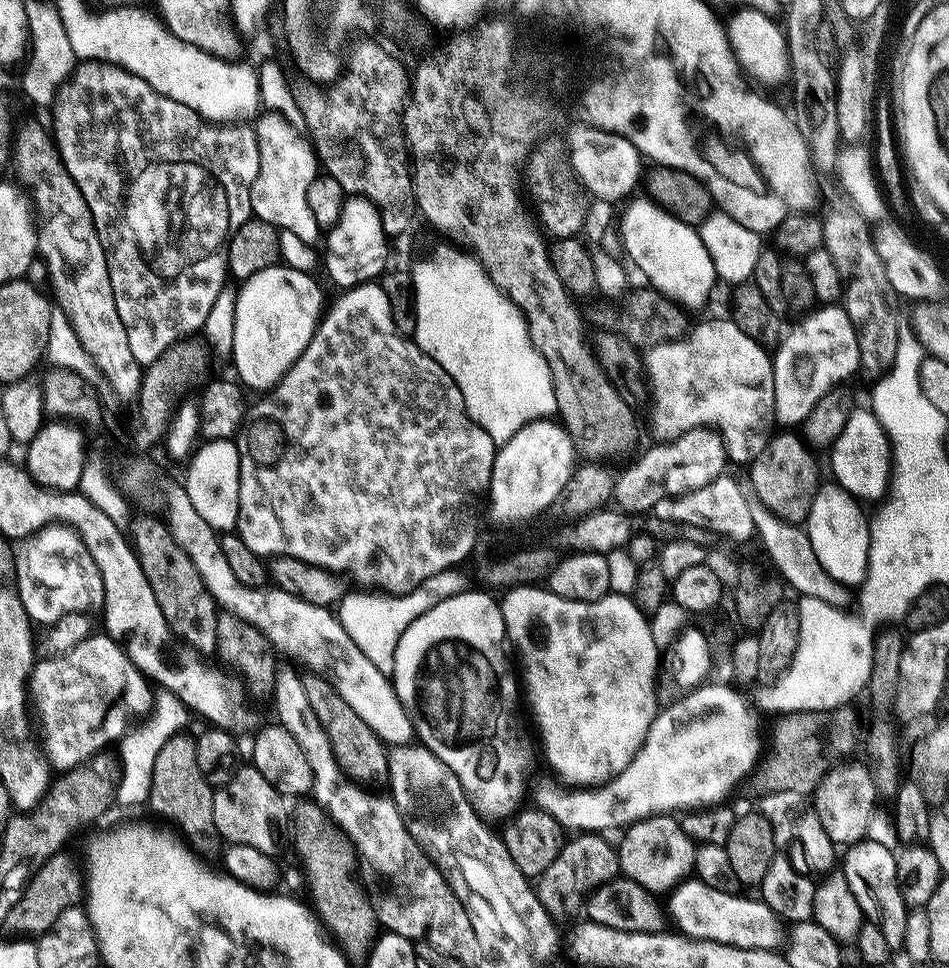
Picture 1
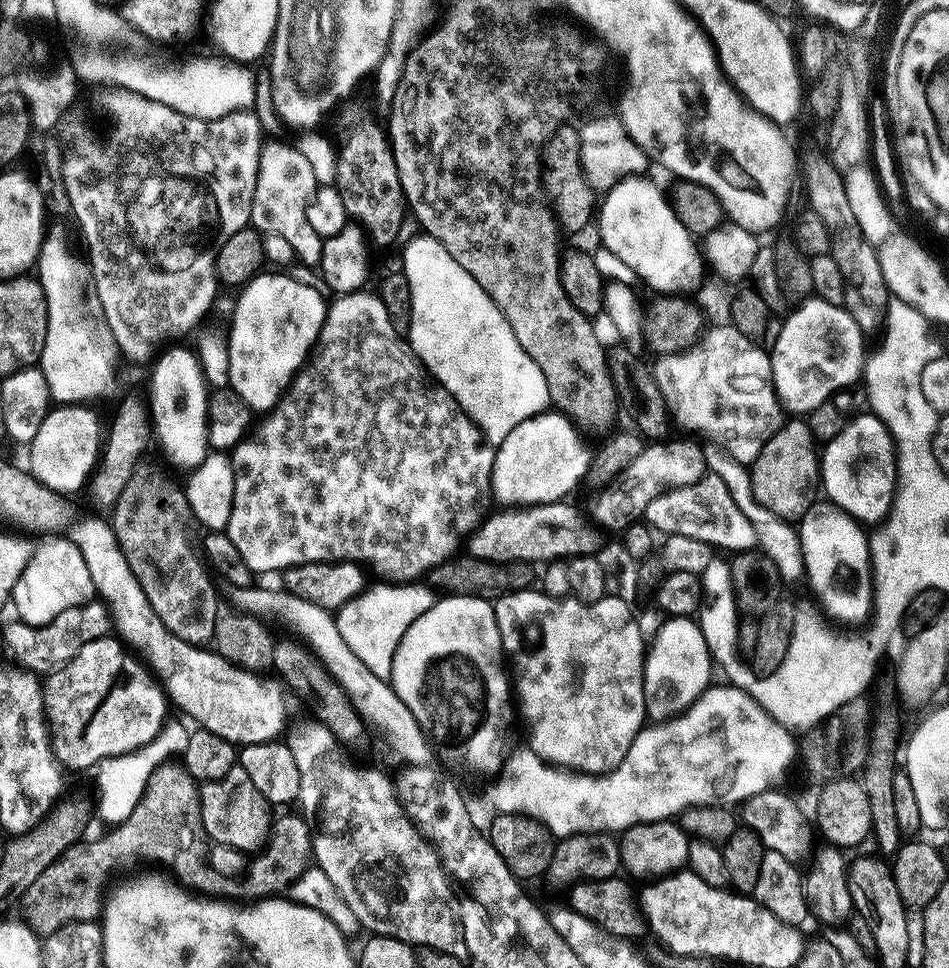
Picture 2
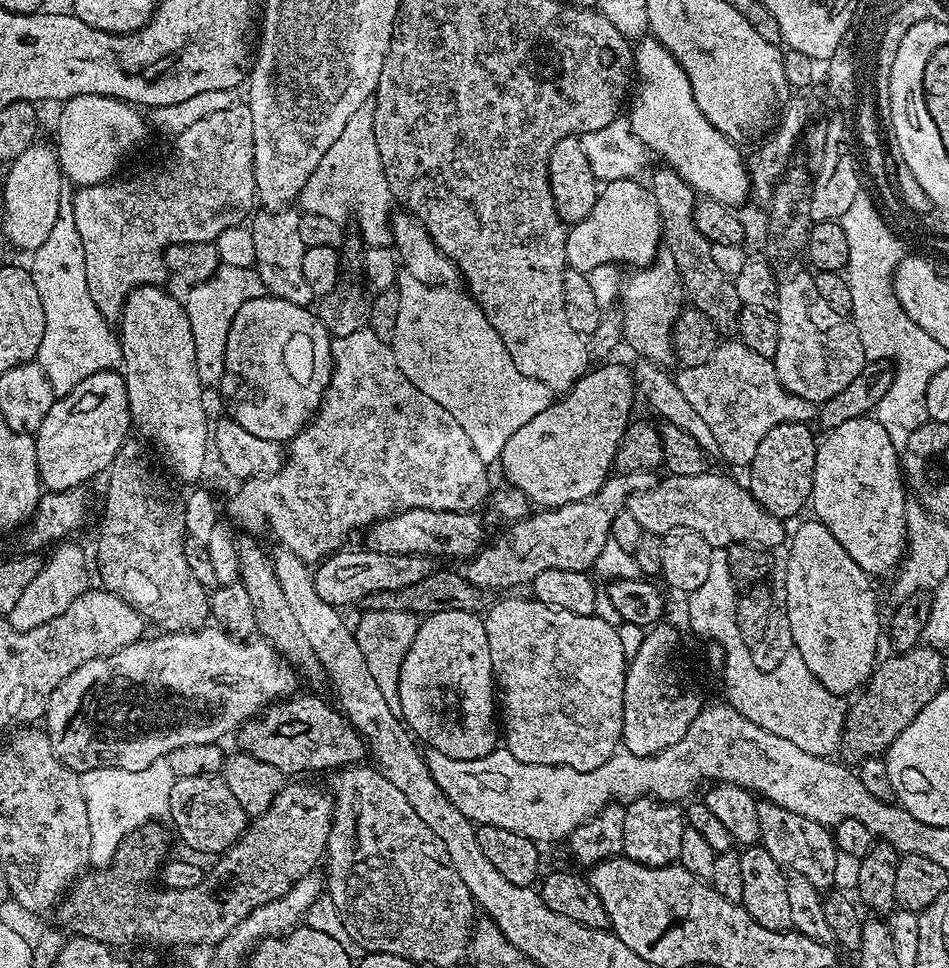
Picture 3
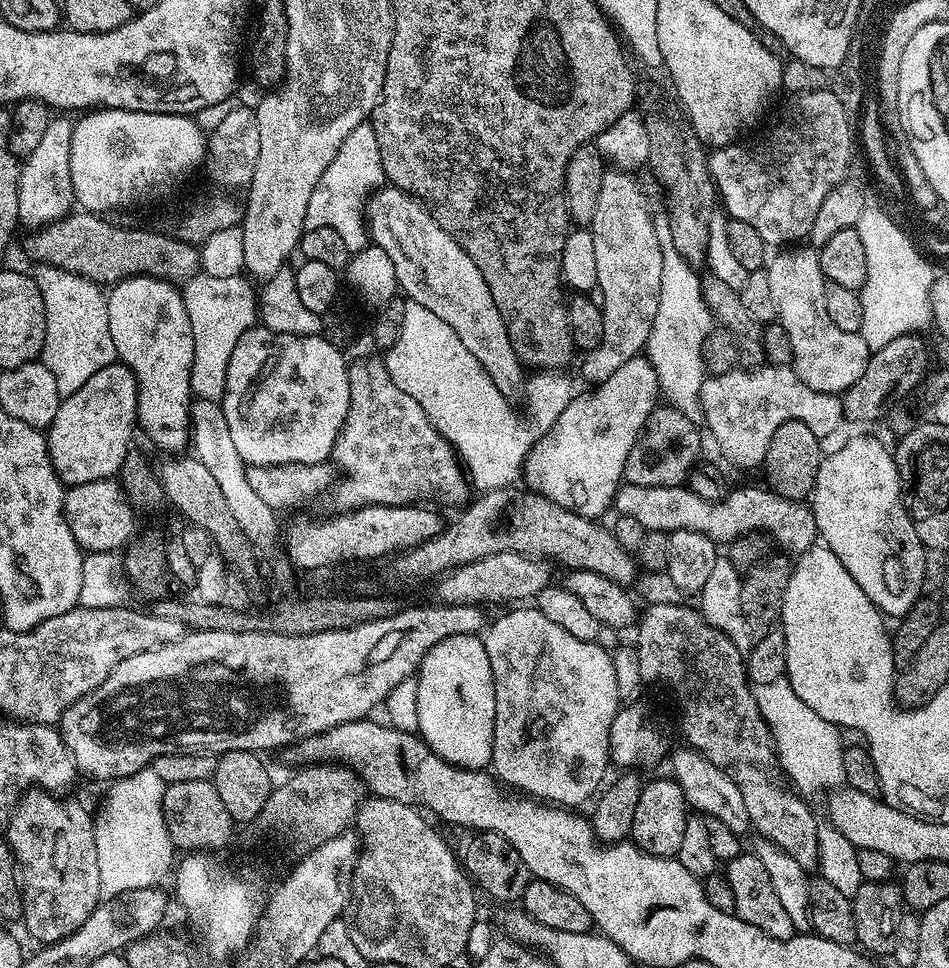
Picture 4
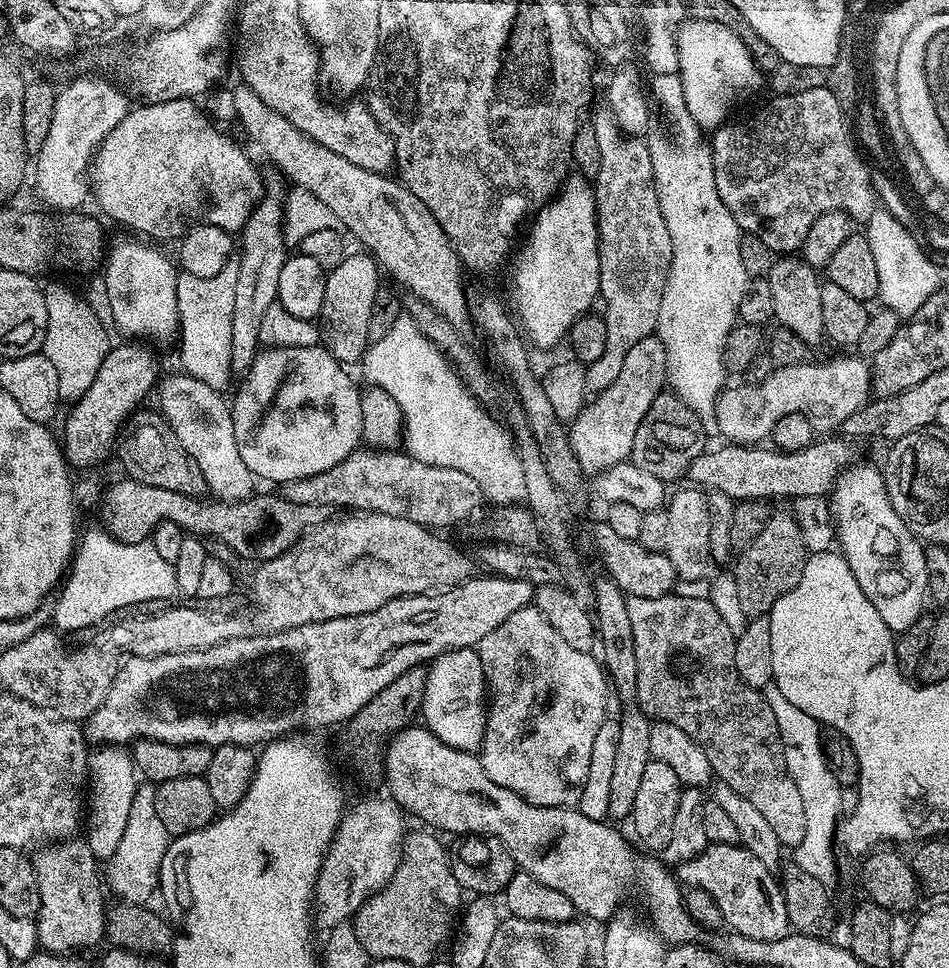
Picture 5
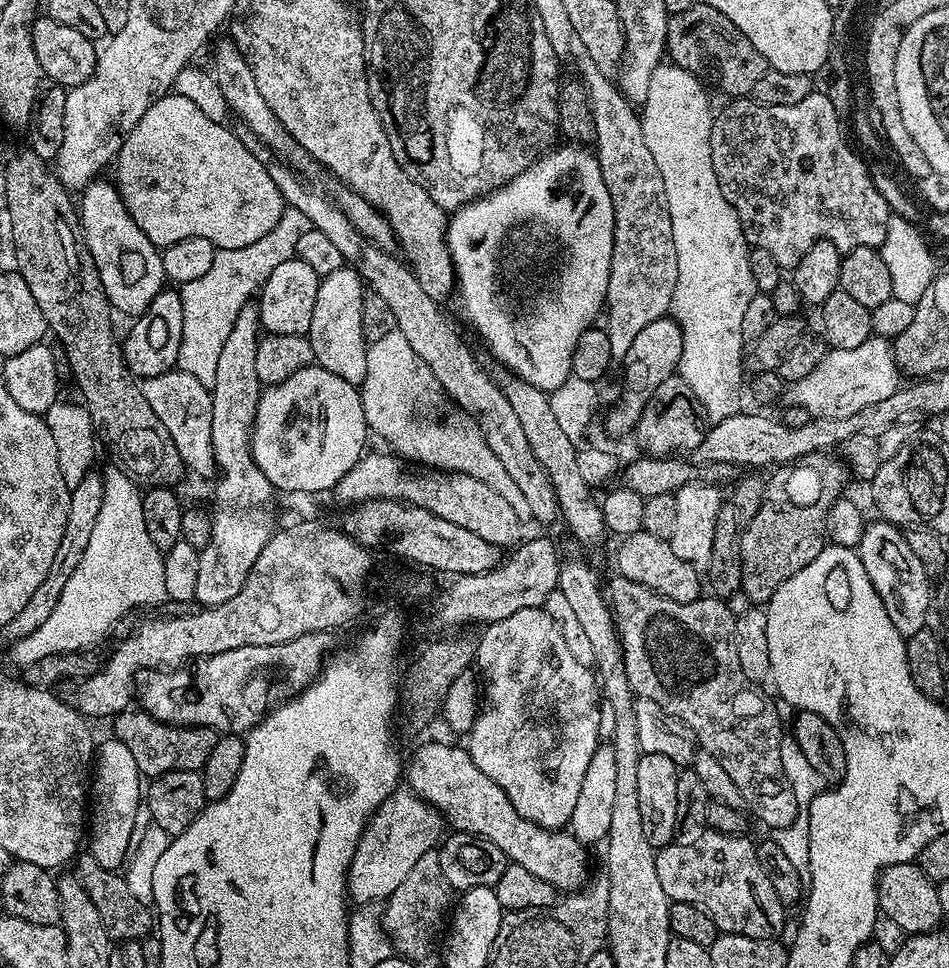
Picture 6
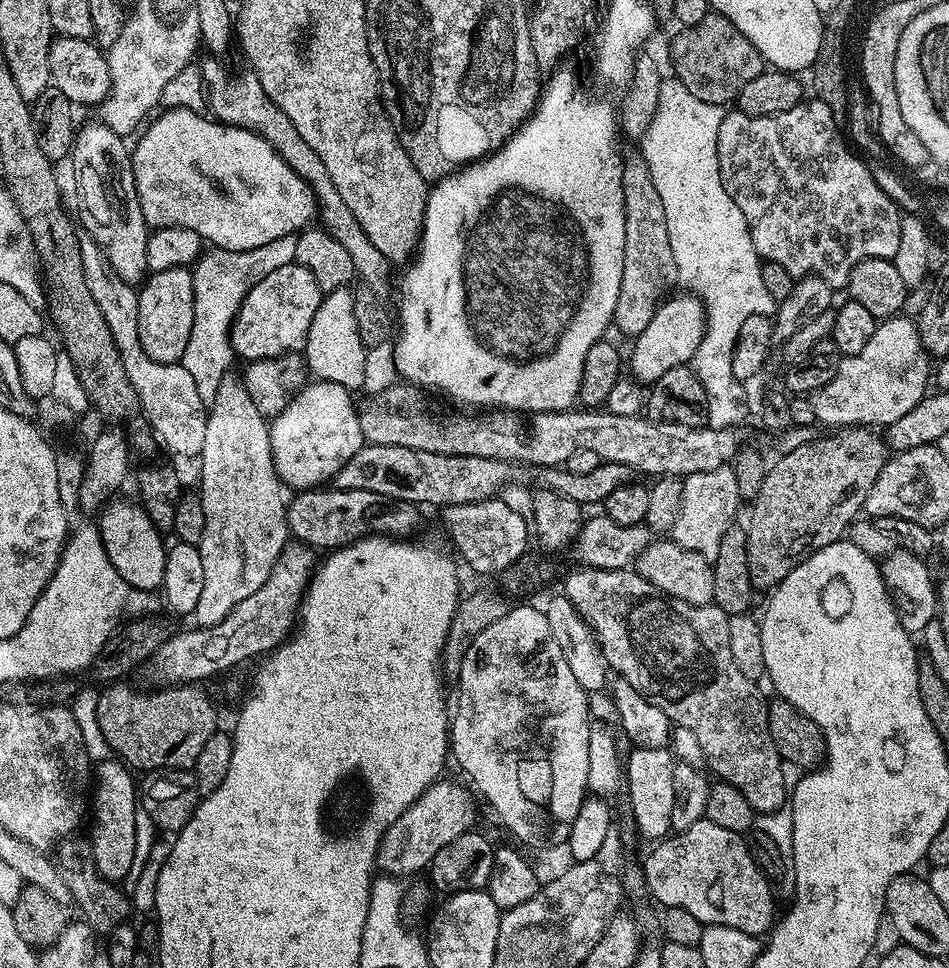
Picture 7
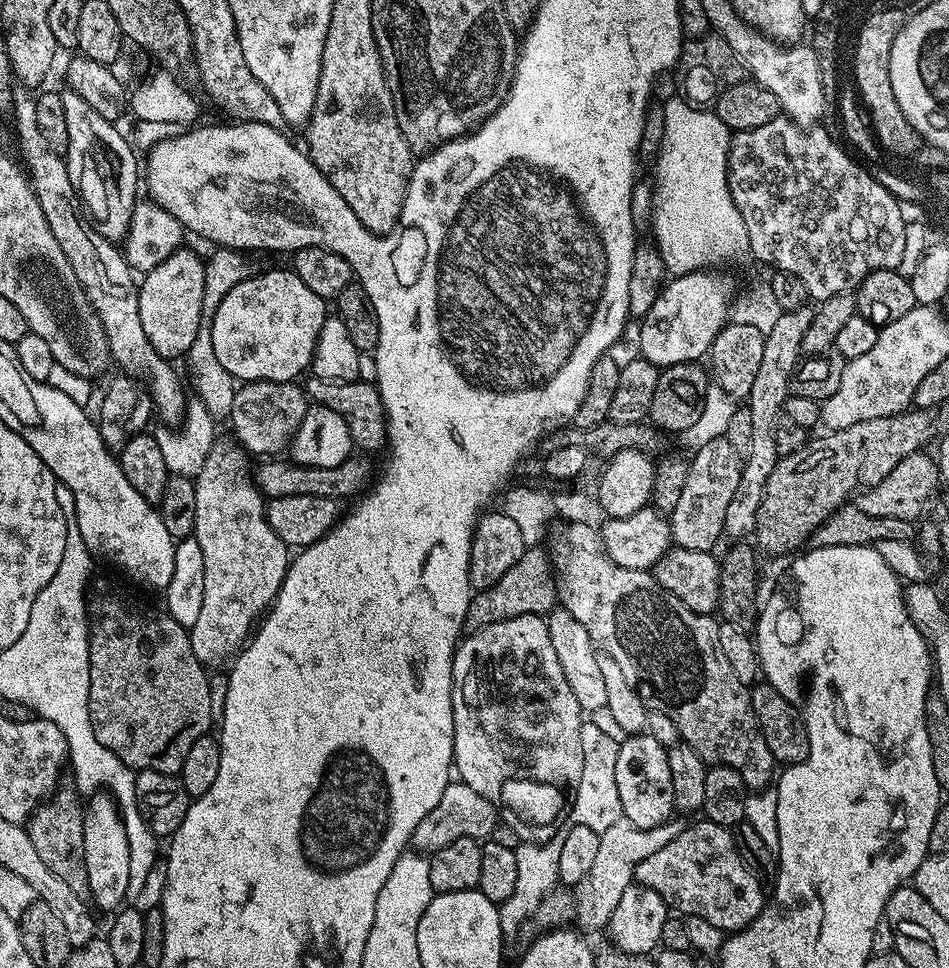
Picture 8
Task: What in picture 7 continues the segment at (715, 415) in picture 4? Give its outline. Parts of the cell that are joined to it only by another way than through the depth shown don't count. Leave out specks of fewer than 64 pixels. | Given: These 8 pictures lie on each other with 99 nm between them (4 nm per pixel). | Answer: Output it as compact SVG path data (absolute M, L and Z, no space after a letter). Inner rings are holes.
M897 314L889 319L879 321L874 330L874 338L862 346L857 356L845 356L836 367L834 378L826 382L817 392L811 393L814 414L822 425L832 426L887 426L898 422L902 414L914 410L918 402L926 395L924 387L930 384L930 357L920 341L920 330L915 319Z

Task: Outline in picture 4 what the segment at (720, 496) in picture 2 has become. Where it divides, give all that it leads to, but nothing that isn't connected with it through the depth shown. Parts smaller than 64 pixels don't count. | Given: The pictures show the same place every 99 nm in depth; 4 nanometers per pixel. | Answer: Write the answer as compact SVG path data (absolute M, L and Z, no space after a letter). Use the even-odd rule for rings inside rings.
M627 482L621 483L616 491L614 508L626 518L642 522L645 532L674 533L678 530L694 530L706 534L717 545L727 546L739 536L751 532L766 532L769 537L784 543L787 553L799 554L817 543L818 533L815 516L807 503L787 500L767 487L736 488L721 500L698 498L687 486L671 488L670 486L640 486Z

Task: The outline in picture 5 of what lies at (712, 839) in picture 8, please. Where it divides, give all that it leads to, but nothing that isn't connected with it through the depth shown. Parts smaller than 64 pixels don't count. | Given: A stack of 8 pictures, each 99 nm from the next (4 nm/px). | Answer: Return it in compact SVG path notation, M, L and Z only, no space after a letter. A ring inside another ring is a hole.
M709 844L702 854L678 864L678 879L685 889L701 888L722 910L724 924L735 935L758 938L758 942L778 942L790 934L784 892L773 869L767 868L740 844Z

